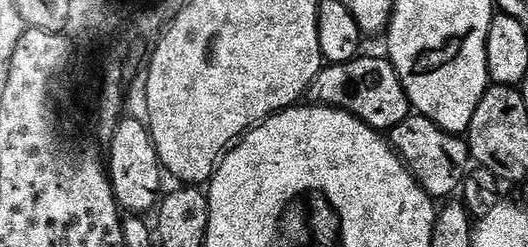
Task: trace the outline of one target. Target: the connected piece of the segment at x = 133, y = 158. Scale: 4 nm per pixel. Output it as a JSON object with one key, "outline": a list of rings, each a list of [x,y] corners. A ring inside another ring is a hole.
{"outline":[[[144,118],[116,120],[112,134],[108,136],[109,155],[107,151],[107,174],[109,183],[113,186],[113,196],[117,199],[117,206],[122,212],[144,216],[158,206],[157,190],[161,187],[163,168],[161,158],[157,155],[155,145],[149,136],[149,128]]]}

